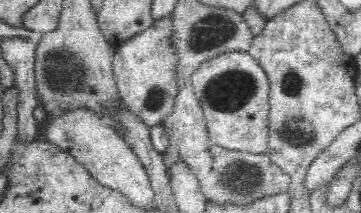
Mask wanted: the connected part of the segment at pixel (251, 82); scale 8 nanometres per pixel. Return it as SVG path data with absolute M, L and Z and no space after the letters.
M231 51L207 59L197 67L190 81L213 144L245 153L266 153L270 83L265 70L248 51Z

